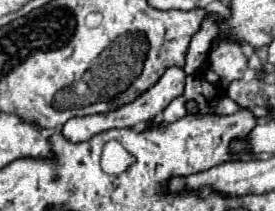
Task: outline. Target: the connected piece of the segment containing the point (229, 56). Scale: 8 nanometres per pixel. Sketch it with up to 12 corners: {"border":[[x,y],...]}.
{"border":[[224,40],[210,50],[204,74],[226,90],[244,76],[248,58]]}

